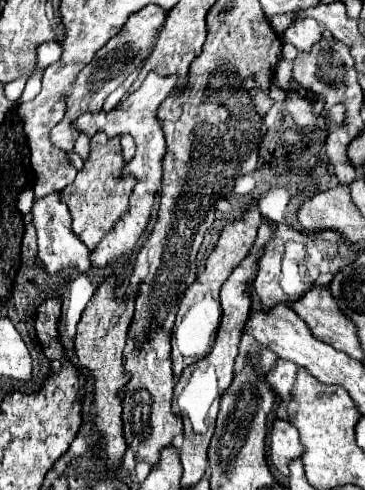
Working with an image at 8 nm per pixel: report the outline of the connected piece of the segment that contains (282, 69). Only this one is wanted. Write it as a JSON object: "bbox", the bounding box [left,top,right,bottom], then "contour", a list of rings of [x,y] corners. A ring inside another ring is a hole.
{"bbox":[275,59,293,91],"contour":[[[287,59],[281,61],[281,65],[275,71],[275,79],[277,79],[277,85],[283,91],[291,89],[291,81],[293,81],[293,65],[291,65],[291,61],[287,61]]]}

